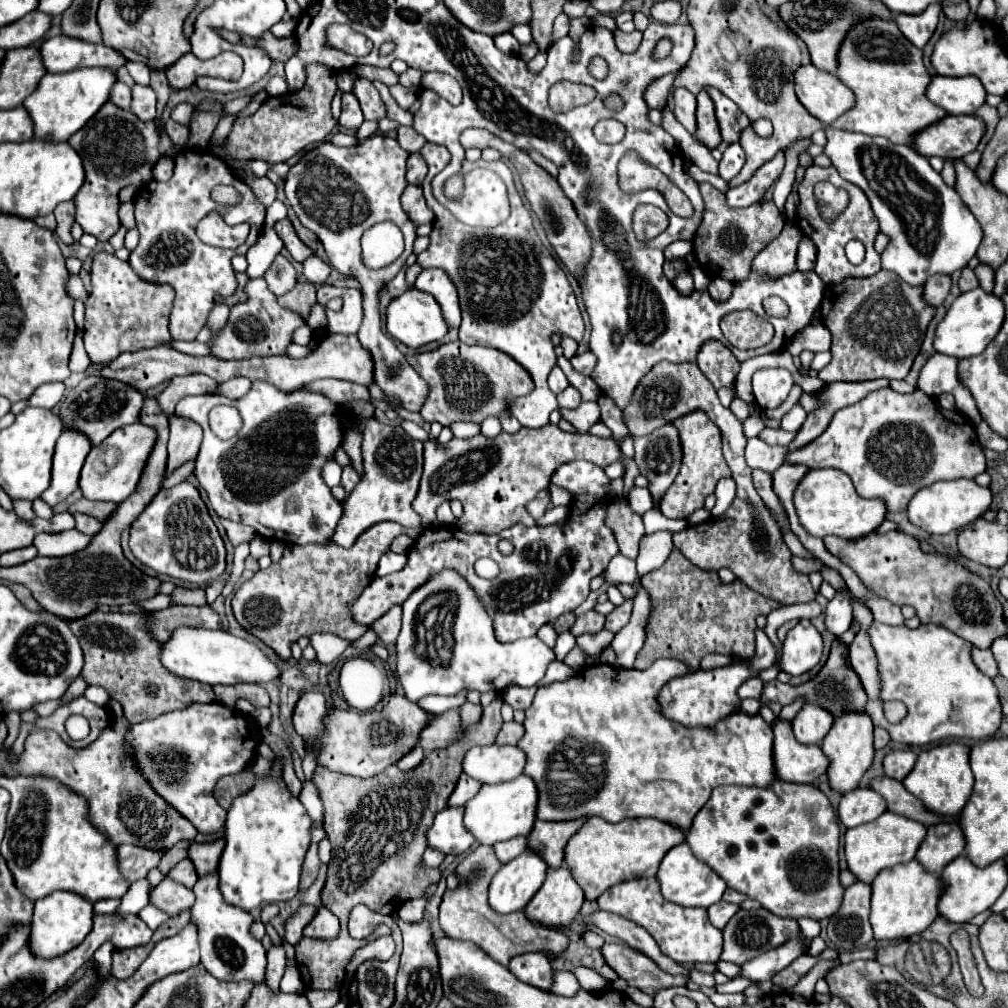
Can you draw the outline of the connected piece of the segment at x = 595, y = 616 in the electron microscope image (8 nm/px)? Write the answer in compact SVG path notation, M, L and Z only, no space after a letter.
M595 609L583 613L577 617L575 625L571 627L571 633L573 635L581 635L581 633L597 633L603 629L603 623L605 623L605 617L599 615Z

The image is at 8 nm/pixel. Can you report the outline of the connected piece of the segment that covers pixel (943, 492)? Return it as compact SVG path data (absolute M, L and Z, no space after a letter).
M955 479L955 481L937 481L913 495L907 517L913 525L925 529L931 535L945 535L951 533L963 525L973 523L979 515L987 511L991 503L991 491L985 487L979 487L973 479Z

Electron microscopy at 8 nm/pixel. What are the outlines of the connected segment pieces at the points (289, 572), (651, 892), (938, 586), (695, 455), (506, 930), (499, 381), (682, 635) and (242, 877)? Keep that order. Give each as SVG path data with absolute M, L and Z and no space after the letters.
M383 521L369 527L351 549L333 543L305 547L289 545L277 563L257 571L235 591L231 601L235 619L243 629L269 645L281 659L291 657L289 645L301 635L333 633L349 641L359 639L367 627L351 621L349 603L369 585L379 557L389 549L391 541L401 533L417 539L421 531L423 529L405 529L399 523Z
M655 877L631 879L607 889L599 899L599 909L617 913L641 927L645 927L657 941L661 951L677 963L717 963L723 947L723 937L717 927L707 919L707 911L701 907L681 907L663 899Z
M889 531L885 535L871 533L857 541L837 537L827 537L823 541L827 551L849 565L877 597L899 607L915 607L921 623L941 625L979 649L987 649L995 637L1007 635L1001 603L997 601L989 583L949 557L923 553L917 539L901 531Z
M693 411L689 415L683 415L673 421L673 425L679 431L683 459L681 459L681 471L669 491L663 495L661 501L661 513L669 519L687 519L693 511L703 507L703 501L707 495L715 491L715 485L723 477L731 477L731 469L725 463L723 451L721 451L721 431L717 431L717 425L703 413Z
M477 847L473 853L469 853L455 869L455 875L459 879L459 885L455 889L446 889L441 905L439 905L439 923L447 937L453 939L467 939L479 945L487 955L491 955L501 965L507 965L511 957L527 953L527 951L547 951L551 955L559 955L569 939L553 929L535 925L527 921L523 911L501 915L495 913L487 903L487 889L493 879L493 875L499 871L503 863L493 855L493 847Z
M455 341L441 345L431 353L409 355L407 361L429 383L429 399L425 399L421 417L425 421L439 421L441 425L449 425L453 421L471 421L481 425L487 415L499 417L499 413L507 411L511 399L533 391L529 373L509 355L491 347Z
M677 549L671 551L661 569L643 575L641 585L649 591L653 611L649 615L649 627L645 627L645 647L637 653L634 664L639 670L647 669L657 659L677 659L697 669L701 657L711 651L749 659L755 653L755 617L781 607L777 601L765 599L745 587L739 579L731 585L723 585L715 571L695 567Z
M257 757L253 761L253 765L249 769L257 775L255 787L249 793L237 797L233 801L231 809L227 811L225 849L223 849L217 873L221 879L221 895L223 895L225 903L241 907L243 911L251 911L251 909L267 905L267 903L279 903L279 901L291 899L297 893L301 863L309 849L309 829L311 829L313 821L307 817L299 799L291 797L291 793L287 791L285 783L281 779L277 779L277 781L267 779L269 767L271 767L271 761L267 761L263 757Z

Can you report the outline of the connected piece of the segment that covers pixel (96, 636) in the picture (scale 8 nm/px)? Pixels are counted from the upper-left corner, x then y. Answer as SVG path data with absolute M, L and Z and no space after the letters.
M91 611L89 615L67 621L73 635L77 635L81 649L85 653L85 667L81 677L87 685L103 687L111 699L117 699L125 711L129 723L141 723L145 719L155 719L163 713L183 709L189 703L215 701L213 689L207 683L197 683L171 675L159 663L159 641L145 633L145 615L127 615L127 613L101 613Z

